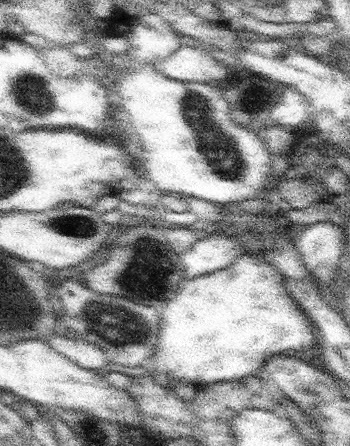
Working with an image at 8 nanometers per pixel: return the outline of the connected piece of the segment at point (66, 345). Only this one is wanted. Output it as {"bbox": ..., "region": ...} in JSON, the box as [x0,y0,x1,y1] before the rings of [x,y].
{"bbox":[48,335,110,372],"region":[[[50,335],[48,337],[48,342],[50,343],[52,349],[64,353],[86,369],[92,369],[96,371],[104,372],[104,367],[108,365],[110,357],[94,343],[90,343],[82,338],[68,339],[64,335]]]}

